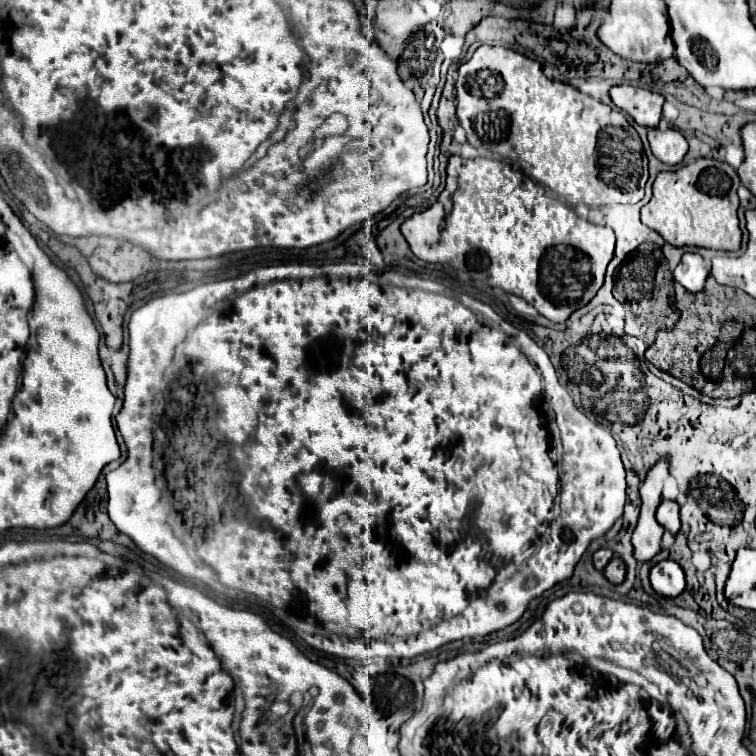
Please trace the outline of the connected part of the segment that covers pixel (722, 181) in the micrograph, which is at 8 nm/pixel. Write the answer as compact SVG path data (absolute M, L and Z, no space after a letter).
M696 159L678 171L658 173L654 181L654 195L642 207L642 223L654 229L666 243L674 247L694 245L720 251L740 249L740 227L738 227L738 195L736 189L740 179L724 161Z

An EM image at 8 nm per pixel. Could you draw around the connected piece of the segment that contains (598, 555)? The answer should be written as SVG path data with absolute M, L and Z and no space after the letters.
M598 549L594 555L592 555L592 559L594 559L594 567L598 569L598 571L604 571L604 567L608 565L608 561L614 557L614 553L610 551L610 549Z

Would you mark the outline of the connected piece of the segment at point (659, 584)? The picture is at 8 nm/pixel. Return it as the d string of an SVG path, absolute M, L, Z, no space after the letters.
M660 561L650 569L650 583L654 591L662 597L676 597L684 591L686 579L684 571L674 561Z

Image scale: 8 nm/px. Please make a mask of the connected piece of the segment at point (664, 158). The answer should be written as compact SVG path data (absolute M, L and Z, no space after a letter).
M650 129L648 131L650 149L656 159L666 165L678 165L688 152L688 142L684 135L676 129Z

